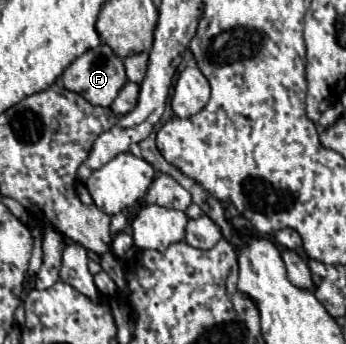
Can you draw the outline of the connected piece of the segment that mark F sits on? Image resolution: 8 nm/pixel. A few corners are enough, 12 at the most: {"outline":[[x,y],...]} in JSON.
{"outline":[[106,43],[86,51],[62,83],[88,103],[110,107],[126,83]]}

